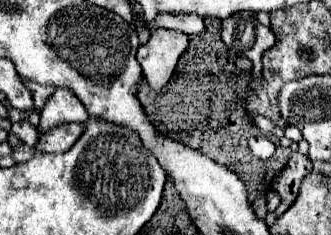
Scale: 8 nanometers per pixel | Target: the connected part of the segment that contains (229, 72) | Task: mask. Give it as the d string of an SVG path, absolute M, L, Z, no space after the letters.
M212 18L206 20L206 30L202 34L190 36L190 48L180 58L174 78L156 94L146 86L146 80L142 80L138 88L138 100L152 126L160 128L164 136L180 144L198 144L202 154L210 156L222 166L228 166L232 172L236 172L236 176L240 176L240 180L246 184L248 196L266 194L284 168L284 162L258 160L252 156L246 142L248 134L254 132L254 124L246 112L252 62L248 58L232 56L220 38L220 32L214 32L218 26L212 24L218 22L210 20Z

